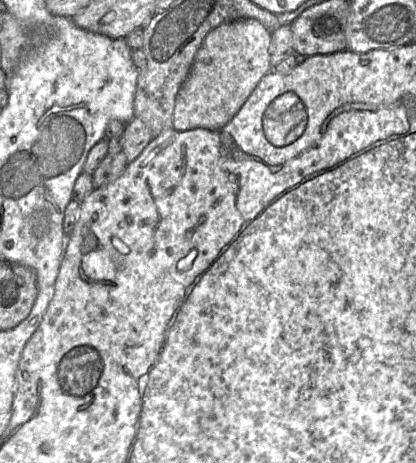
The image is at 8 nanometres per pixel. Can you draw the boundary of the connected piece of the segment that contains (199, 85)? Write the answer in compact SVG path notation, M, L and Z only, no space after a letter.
M253 18L226 22L211 30L197 51L190 73L176 97L173 128L178 131L196 128L218 130L232 120L262 77L272 70L269 54L271 35L268 28Z

